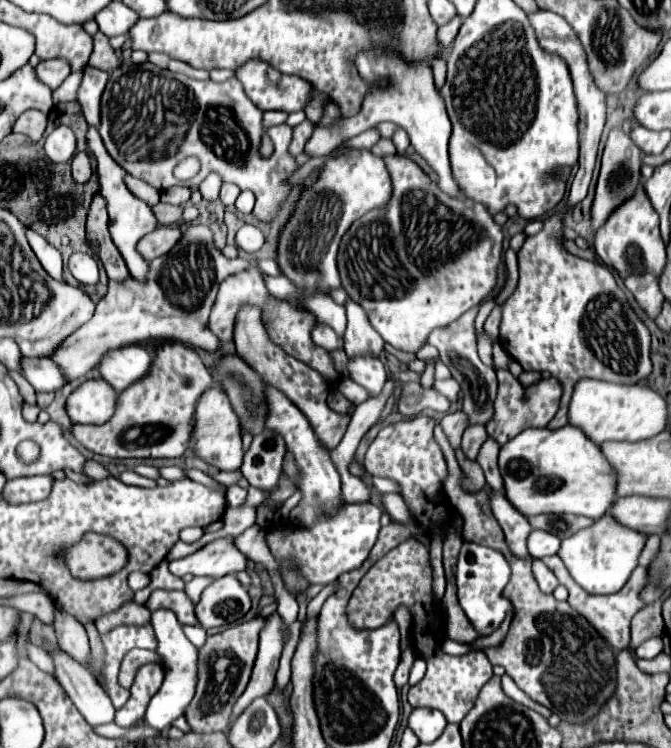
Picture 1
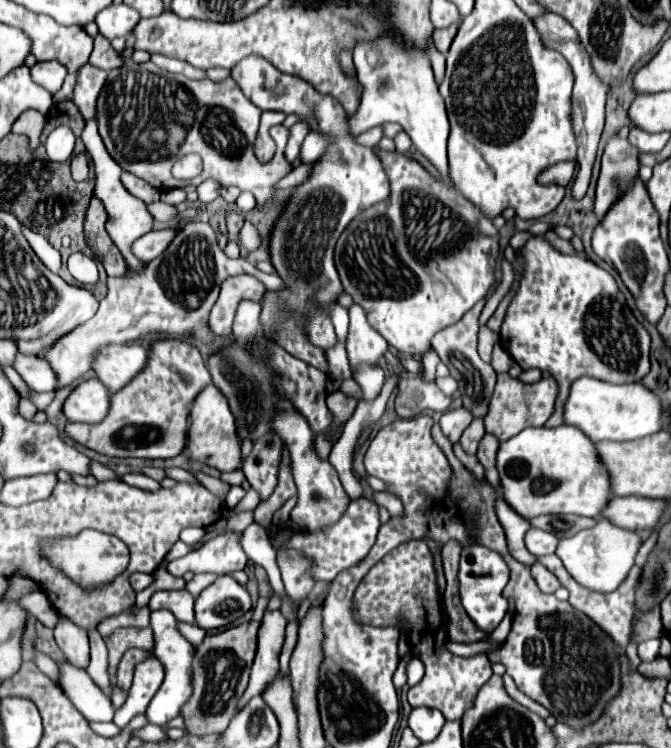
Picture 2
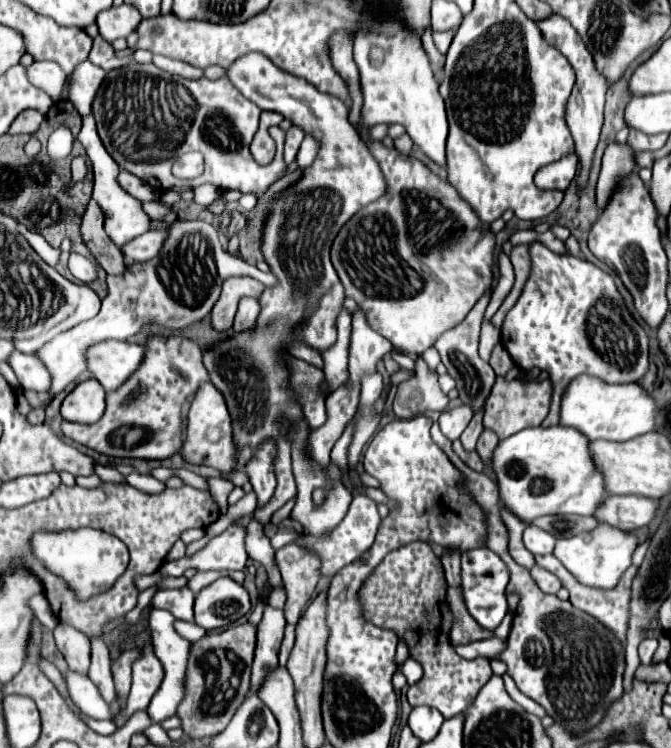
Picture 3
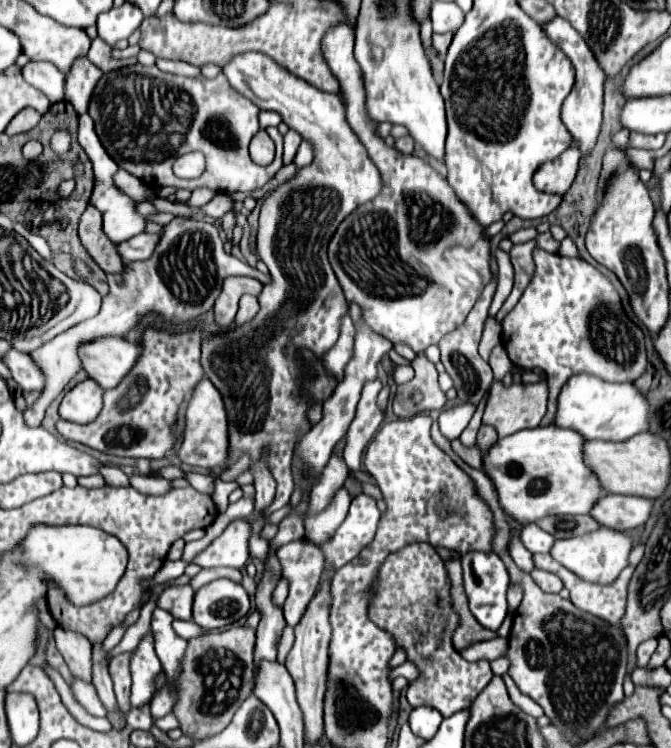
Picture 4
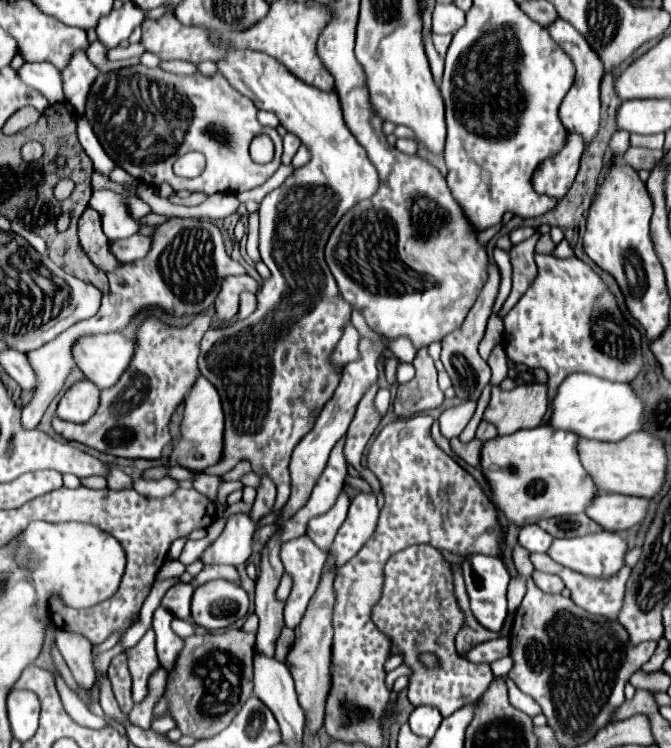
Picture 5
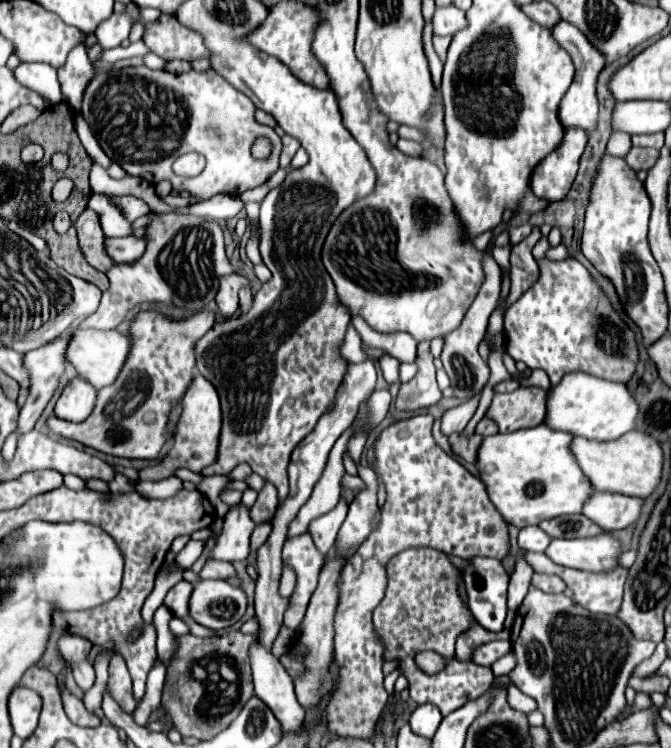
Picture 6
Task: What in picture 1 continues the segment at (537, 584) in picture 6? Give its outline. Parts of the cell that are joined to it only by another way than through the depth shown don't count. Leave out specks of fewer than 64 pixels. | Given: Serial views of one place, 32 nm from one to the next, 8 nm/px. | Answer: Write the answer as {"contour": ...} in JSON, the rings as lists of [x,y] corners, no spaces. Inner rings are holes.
{"contour":[[[534,560],[532,562],[532,572],[534,572],[534,578],[536,578],[536,582],[538,582],[538,586],[540,586],[542,592],[552,594],[556,590],[558,580],[556,580],[554,572],[550,568],[546,568],[546,564],[542,564],[540,560]]]}

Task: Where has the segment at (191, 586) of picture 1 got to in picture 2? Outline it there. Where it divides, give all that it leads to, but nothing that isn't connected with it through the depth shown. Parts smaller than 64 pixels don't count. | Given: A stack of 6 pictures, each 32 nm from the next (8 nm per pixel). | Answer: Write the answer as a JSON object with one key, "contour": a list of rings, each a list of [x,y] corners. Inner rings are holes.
{"contour":[[[194,574],[194,578],[186,584],[186,590],[192,594],[192,596],[198,596],[208,584],[212,584],[218,576],[214,574]]]}

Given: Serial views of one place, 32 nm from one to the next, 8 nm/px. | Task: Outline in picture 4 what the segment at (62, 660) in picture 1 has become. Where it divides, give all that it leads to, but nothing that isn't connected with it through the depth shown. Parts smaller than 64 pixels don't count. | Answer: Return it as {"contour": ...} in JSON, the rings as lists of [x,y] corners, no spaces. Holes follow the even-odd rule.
{"contour":[[[74,680],[72,692],[74,692],[74,696],[78,698],[78,702],[80,702],[90,714],[94,714],[94,716],[106,716],[106,708],[102,706],[94,684],[86,684],[86,682],[82,682],[82,680]]]}

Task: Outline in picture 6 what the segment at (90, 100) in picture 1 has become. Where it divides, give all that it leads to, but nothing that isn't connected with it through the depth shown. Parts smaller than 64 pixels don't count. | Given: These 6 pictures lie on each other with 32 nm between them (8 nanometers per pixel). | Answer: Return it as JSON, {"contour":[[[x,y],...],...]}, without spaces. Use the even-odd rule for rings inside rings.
{"contour":[[[86,46],[72,48],[72,54],[66,58],[66,64],[58,70],[58,80],[62,84],[62,94],[70,100],[74,110],[80,110],[80,100],[84,94],[84,86],[92,80],[94,70],[86,52]]]}

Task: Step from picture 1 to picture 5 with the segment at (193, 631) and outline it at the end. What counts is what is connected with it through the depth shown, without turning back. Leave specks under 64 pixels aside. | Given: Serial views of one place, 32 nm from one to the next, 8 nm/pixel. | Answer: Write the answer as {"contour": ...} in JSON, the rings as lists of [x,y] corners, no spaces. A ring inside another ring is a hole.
{"contour":[[[174,618],[170,626],[172,626],[172,630],[174,630],[180,638],[184,638],[184,636],[192,636],[192,634],[194,634],[194,626],[192,626],[190,622],[184,622],[184,620]]]}

